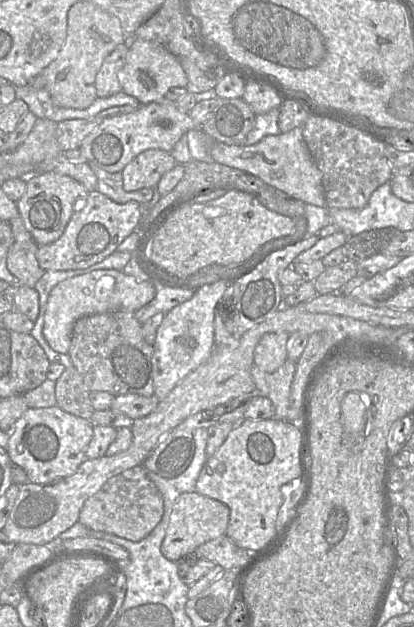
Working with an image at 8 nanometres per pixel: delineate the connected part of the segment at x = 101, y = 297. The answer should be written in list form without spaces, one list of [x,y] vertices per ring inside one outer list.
[[[95,270],[68,278],[50,292],[44,317],[43,335],[56,352],[68,354],[74,323],[84,317],[115,311],[135,313],[151,302],[156,289],[151,281],[137,281],[133,276],[118,270]]]

